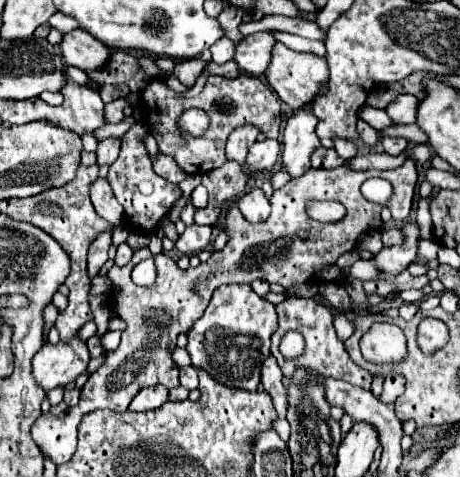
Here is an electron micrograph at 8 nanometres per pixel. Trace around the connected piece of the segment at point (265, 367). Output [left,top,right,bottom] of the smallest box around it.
[262,356,288,418]

